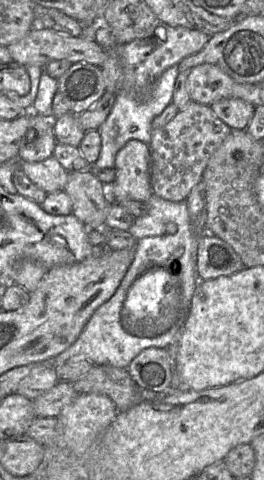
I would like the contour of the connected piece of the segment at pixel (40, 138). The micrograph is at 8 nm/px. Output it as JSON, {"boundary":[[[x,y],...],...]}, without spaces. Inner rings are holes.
{"boundary":[[[33,111],[27,115],[31,116],[30,126],[24,139],[21,141],[21,147],[18,153],[18,160],[20,162],[41,162],[51,157],[54,152],[54,148],[57,144],[54,135],[54,118],[47,118],[41,116]]]}

